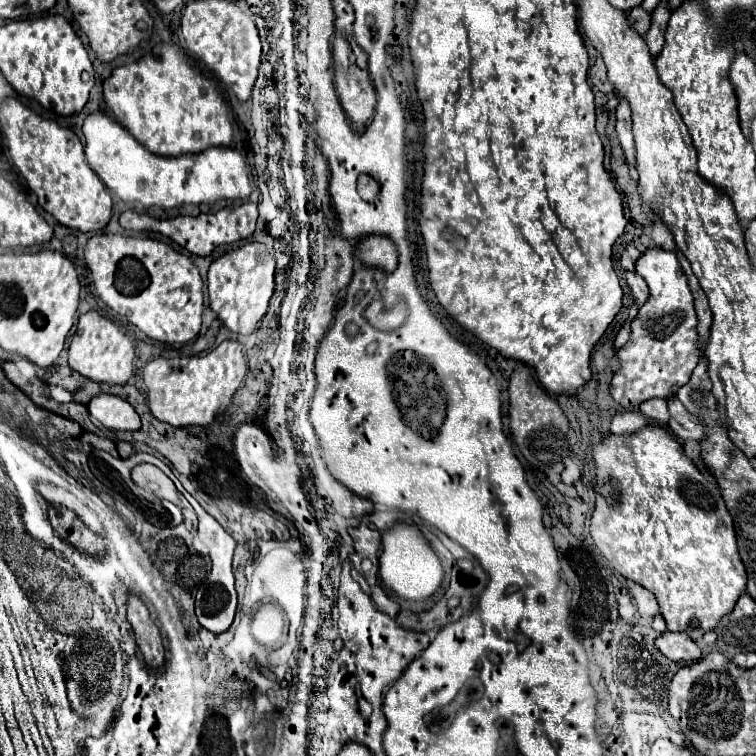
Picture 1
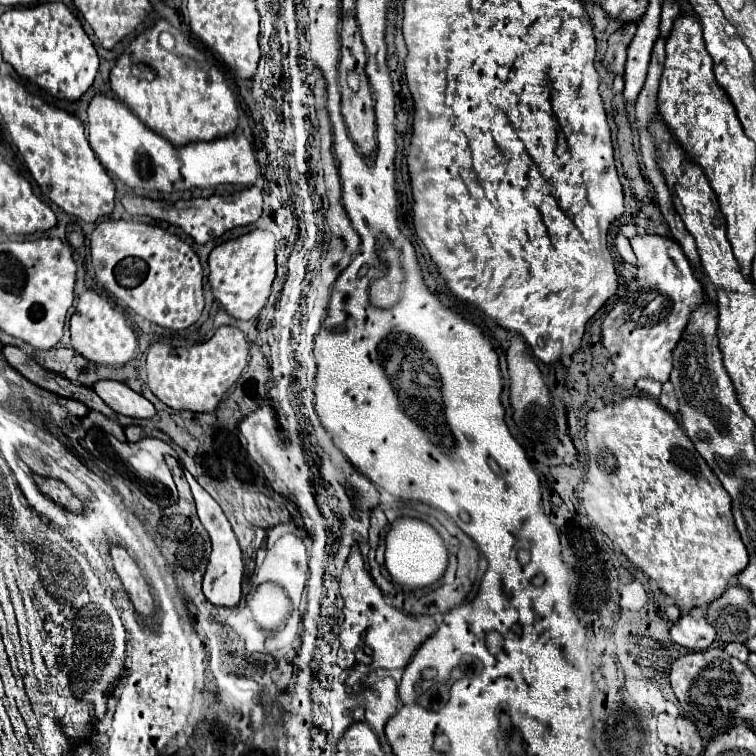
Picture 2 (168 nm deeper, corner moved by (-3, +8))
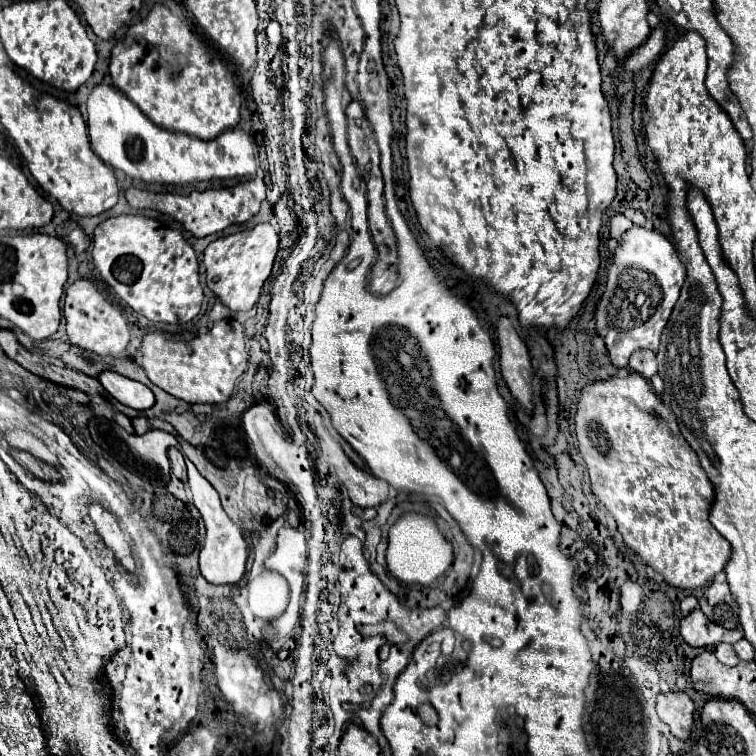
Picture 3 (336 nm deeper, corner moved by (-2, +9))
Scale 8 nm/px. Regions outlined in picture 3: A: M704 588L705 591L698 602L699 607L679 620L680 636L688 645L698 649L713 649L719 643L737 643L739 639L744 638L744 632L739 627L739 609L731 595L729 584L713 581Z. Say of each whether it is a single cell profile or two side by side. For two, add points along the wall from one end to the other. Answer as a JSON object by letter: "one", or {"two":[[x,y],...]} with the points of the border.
{"A":{"two":[[697,608],[723,627],[739,627]]}}

